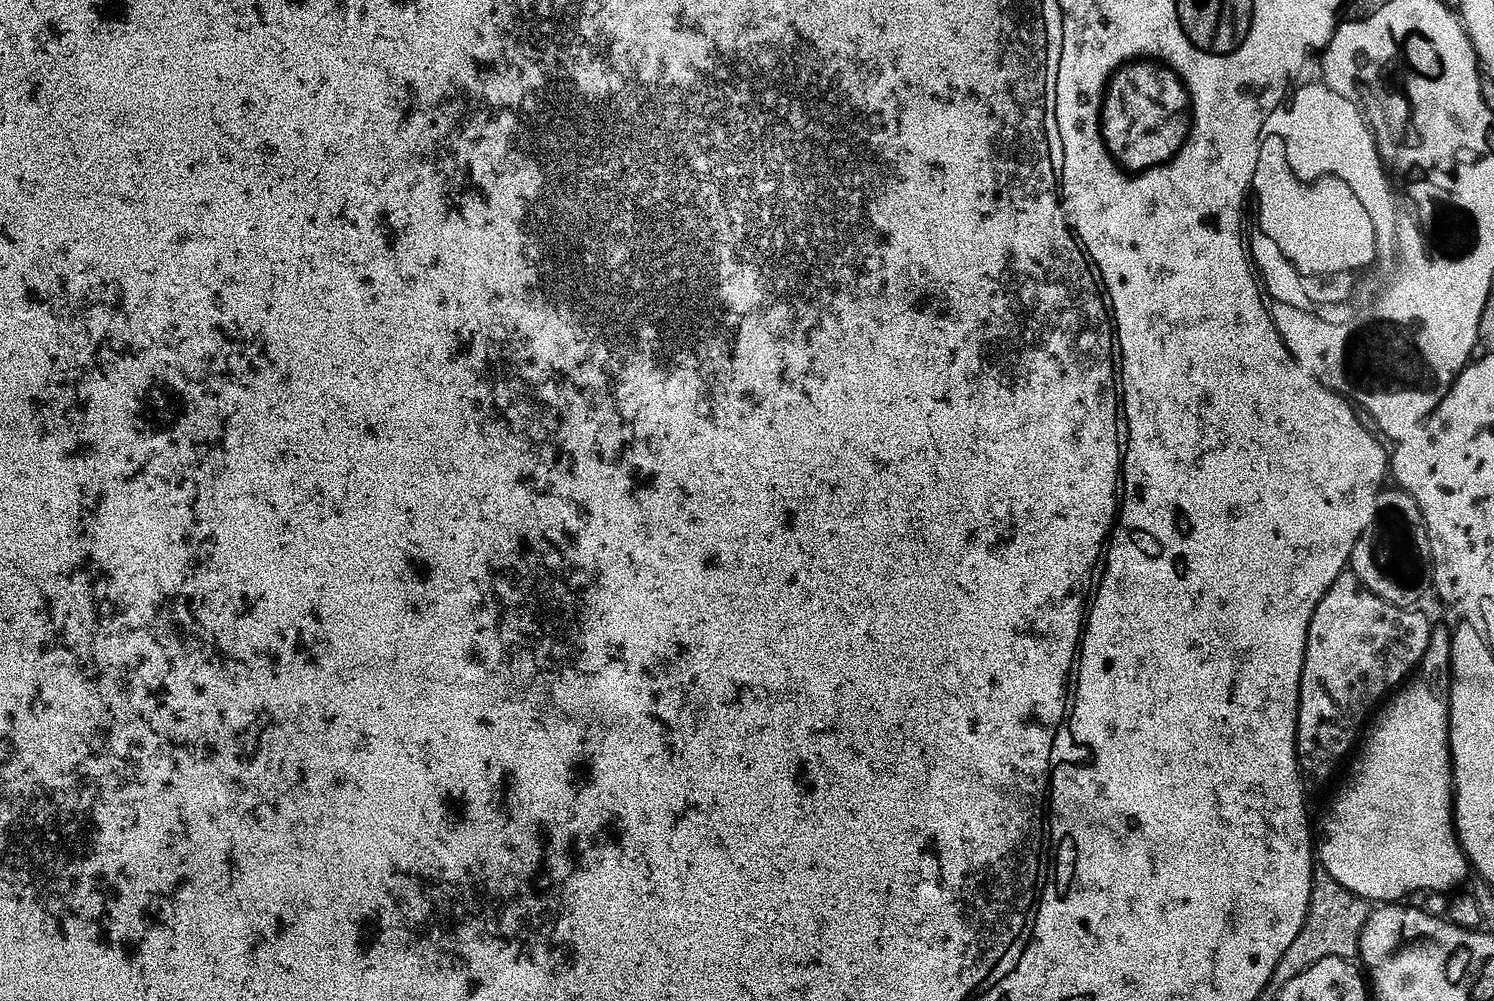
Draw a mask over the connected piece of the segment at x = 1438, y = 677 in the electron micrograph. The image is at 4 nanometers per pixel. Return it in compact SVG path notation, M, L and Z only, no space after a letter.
M1437 627L1419 668L1379 709L1380 717L1378 712L1376 725L1375 720L1371 725L1372 733L1370 728L1363 737L1360 760L1351 761L1352 769L1340 793L1321 818L1320 828L1318 824L1314 848L1318 853L1319 867L1328 872L1338 886L1346 886L1350 894L1388 906L1393 902L1407 901L1404 899L1415 892L1448 892L1458 887L1470 873L1470 861L1460 847L1454 823L1452 747L1448 737L1448 696L1451 693L1452 632Z

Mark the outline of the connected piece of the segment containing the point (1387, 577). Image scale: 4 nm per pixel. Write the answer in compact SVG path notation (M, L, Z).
M1399 490L1381 491L1376 503L1377 513L1384 516L1384 529L1380 532L1380 544L1372 534L1365 534L1354 546L1350 570L1378 598L1399 608L1415 609L1416 604L1433 587L1432 551L1430 538L1424 525L1424 516L1416 507L1414 498Z

